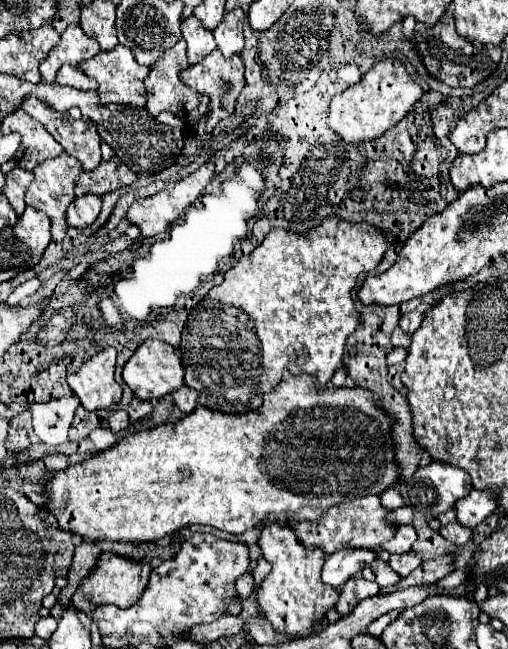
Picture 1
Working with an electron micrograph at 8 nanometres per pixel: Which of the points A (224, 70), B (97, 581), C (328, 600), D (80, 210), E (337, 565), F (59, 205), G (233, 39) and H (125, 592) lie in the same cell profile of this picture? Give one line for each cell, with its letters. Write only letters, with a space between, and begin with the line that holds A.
A
B H
C
D
E
F
G

